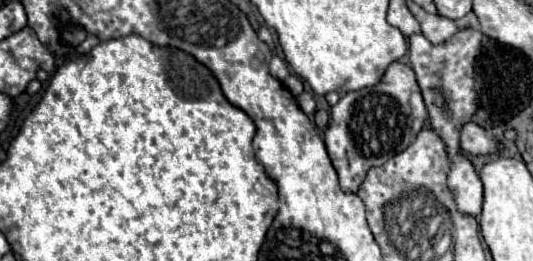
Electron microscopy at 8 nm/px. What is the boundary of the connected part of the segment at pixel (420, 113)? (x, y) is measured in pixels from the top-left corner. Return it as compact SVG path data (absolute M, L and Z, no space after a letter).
M400 61L390 63L378 85L344 93L342 99L332 105L330 119L324 133L328 155L340 177L342 191L356 193L366 171L404 151L424 125L426 107L412 67Z

